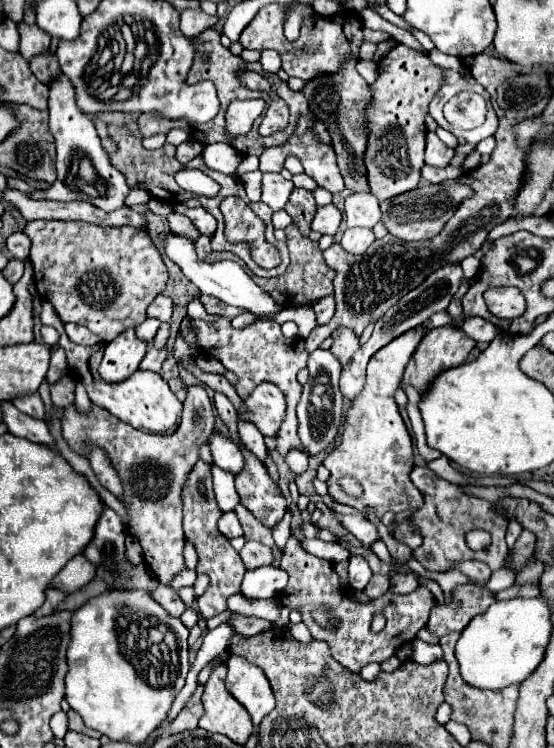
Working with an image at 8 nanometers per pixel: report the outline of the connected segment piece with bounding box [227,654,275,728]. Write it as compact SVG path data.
M231 654L227 660L227 690L233 698L247 708L255 728L275 708L275 696L271 684L261 668L247 662L241 656Z

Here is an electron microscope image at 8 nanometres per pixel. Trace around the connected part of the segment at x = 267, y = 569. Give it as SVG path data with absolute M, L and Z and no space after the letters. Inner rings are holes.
M261 566L249 570L243 578L241 594L247 598L273 598L287 586L287 572L279 566Z

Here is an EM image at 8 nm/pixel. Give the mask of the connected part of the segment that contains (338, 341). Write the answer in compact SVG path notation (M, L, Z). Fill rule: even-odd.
M339 328L333 332L333 346L331 346L331 354L341 362L341 366L345 368L353 354L359 350L359 338L349 330L349 328Z

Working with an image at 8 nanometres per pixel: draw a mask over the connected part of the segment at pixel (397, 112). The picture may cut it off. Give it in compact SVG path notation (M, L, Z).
M405 44L393 46L393 50L383 56L377 64L379 76L377 80L369 86L371 88L371 102L365 108L365 124L367 124L367 148L365 148L365 168L367 168L367 184L369 190L379 198L379 200L389 200L393 196L399 196L401 192L407 192L411 188L417 188L419 178L421 178L421 168L423 168L423 150L425 150L425 136L427 136L427 126L425 126L425 116L427 116L427 106L439 92L439 88L445 82L445 72L441 66L435 66L423 52L413 50Z

